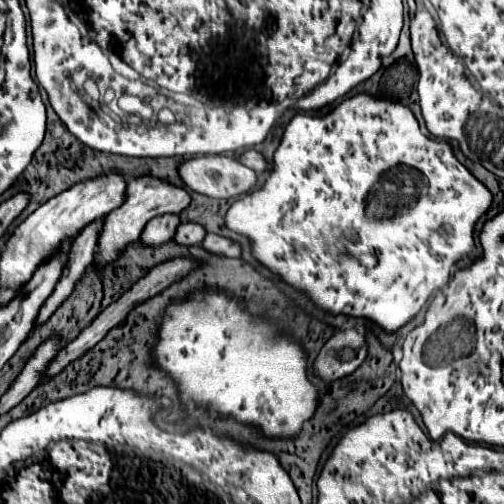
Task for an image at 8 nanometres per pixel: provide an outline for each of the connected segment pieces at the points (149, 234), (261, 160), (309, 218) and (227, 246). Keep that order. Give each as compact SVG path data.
M179 214L155 216L151 222L147 222L147 226L141 234L141 240L151 246L159 246L175 236L177 226L179 226Z
M247 150L239 160L241 160L245 166L253 168L257 174L261 174L261 172L267 170L267 160L265 160L265 156L263 156L261 152L257 152L257 150Z
M357 94L353 98L343 100L333 112L329 112L327 116L321 116L321 118L309 116L309 114L297 114L287 124L283 140L281 140L279 148L275 150L275 156L273 156L275 166L273 166L273 172L267 178L265 186L261 190L255 190L251 194L237 198L225 216L225 224L233 232L241 232L241 234L249 236L253 242L253 256L261 264L265 264L269 270L279 274L285 282L305 290L317 306L321 306L333 314L343 312L343 314L355 316L355 318L369 318L375 324L379 324L381 328L385 328L387 332L395 332L401 326L405 326L419 312L419 308L429 300L429 296L433 292L441 290L441 286L447 284L451 266L457 260L461 260L463 256L471 254L473 224L483 212L487 212L487 208L491 204L491 192L453 156L451 146L443 140L430 137L419 130L419 124L407 106L403 106L399 102L377 100L367 94Z
M207 234L201 244L203 244L203 248L207 248L209 252L215 252L215 254L223 254L223 256L231 256L231 258L241 256L241 244L225 238L225 236L219 236L219 234Z

